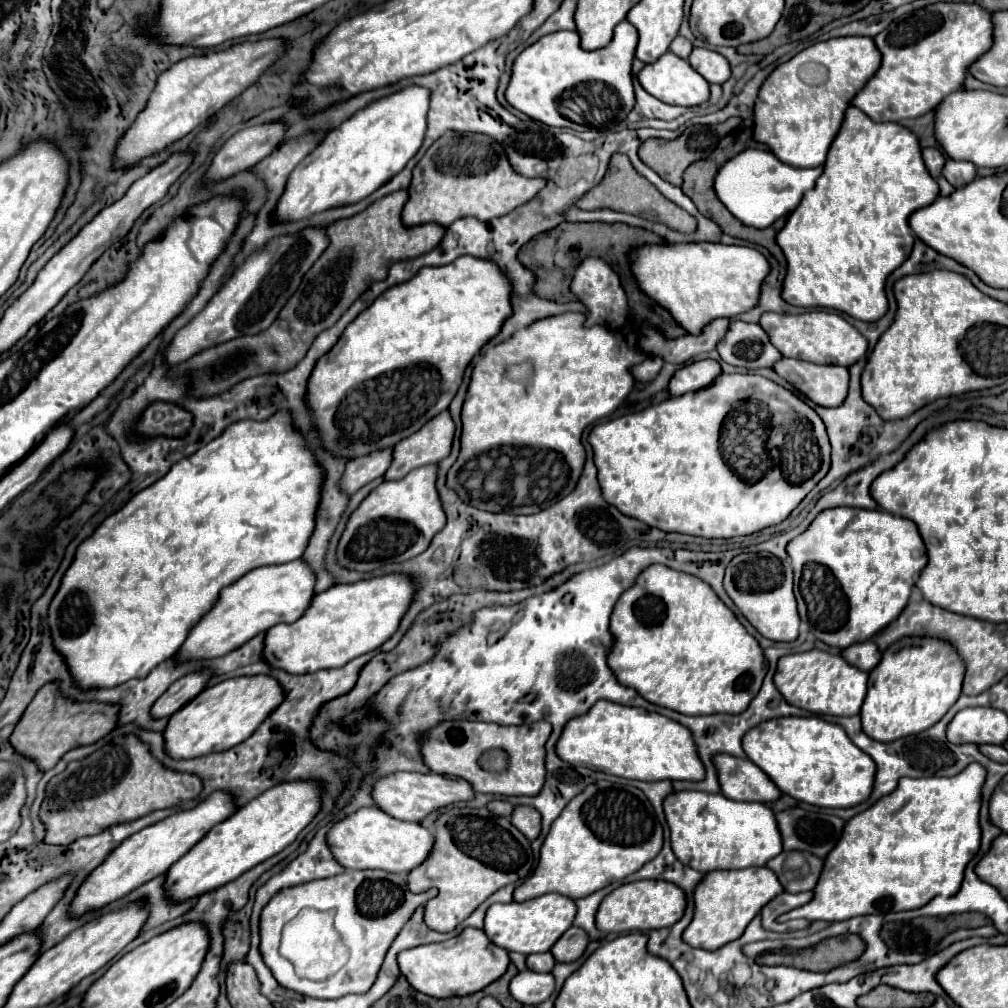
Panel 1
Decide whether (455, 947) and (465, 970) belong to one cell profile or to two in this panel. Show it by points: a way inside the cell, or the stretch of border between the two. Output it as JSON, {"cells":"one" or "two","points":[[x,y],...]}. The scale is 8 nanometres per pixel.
{"cells":"one","points":[[455,959]]}

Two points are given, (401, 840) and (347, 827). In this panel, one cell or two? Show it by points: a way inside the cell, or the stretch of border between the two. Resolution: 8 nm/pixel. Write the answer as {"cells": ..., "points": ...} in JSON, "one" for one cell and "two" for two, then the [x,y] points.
{"cells":"one","points":[[376,834]]}

